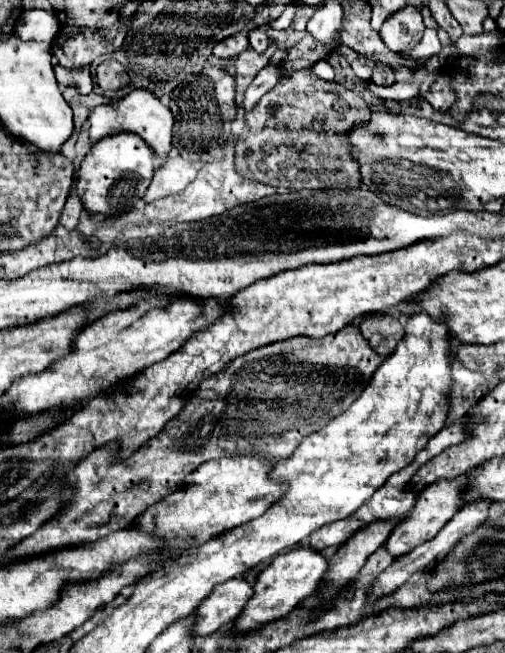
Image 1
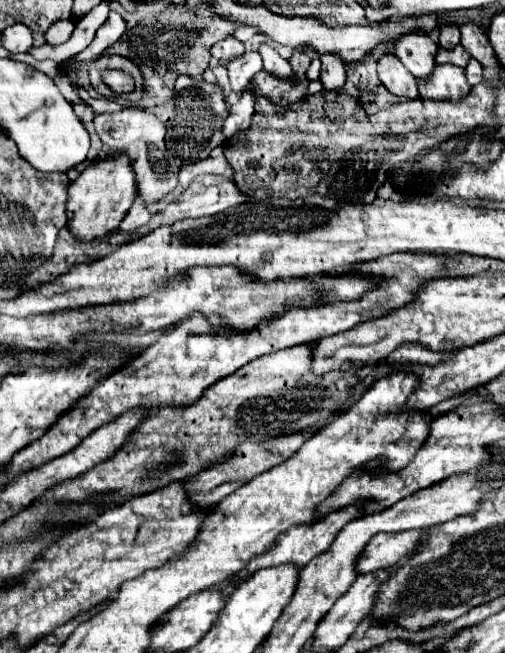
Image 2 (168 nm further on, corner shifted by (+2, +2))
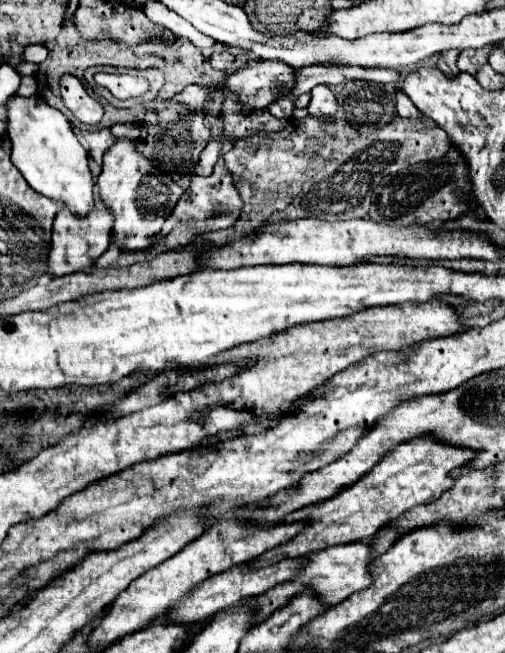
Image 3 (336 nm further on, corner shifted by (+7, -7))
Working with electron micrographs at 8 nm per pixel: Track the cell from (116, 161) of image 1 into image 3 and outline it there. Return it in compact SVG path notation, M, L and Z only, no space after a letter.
M94 203L92 213L88 213L86 217L74 217L74 213L70 213L66 207L62 207L54 219L52 249L48 255L48 267L50 267L52 275L60 277L66 273L84 271L86 267L92 267L112 241L110 225L114 225L114 215L102 203Z

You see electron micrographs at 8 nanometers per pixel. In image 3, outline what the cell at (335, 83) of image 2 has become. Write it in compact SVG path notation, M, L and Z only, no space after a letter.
M318 85L310 93L312 93L312 99L308 105L308 113L314 117L322 117L322 115L334 117L336 109L338 109L338 101L336 101L334 91L326 85Z

